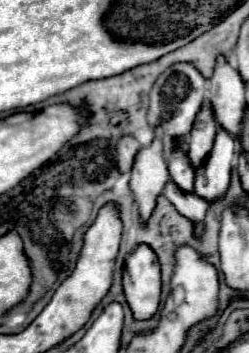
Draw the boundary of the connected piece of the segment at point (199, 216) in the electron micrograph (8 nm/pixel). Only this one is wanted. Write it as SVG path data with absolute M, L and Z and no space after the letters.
M168 182L164 196L176 206L176 210L180 210L180 214L184 214L184 218L188 218L194 224L194 234L196 238L204 236L204 216L208 210L208 202L196 194L184 194L182 190L176 188L174 182Z

